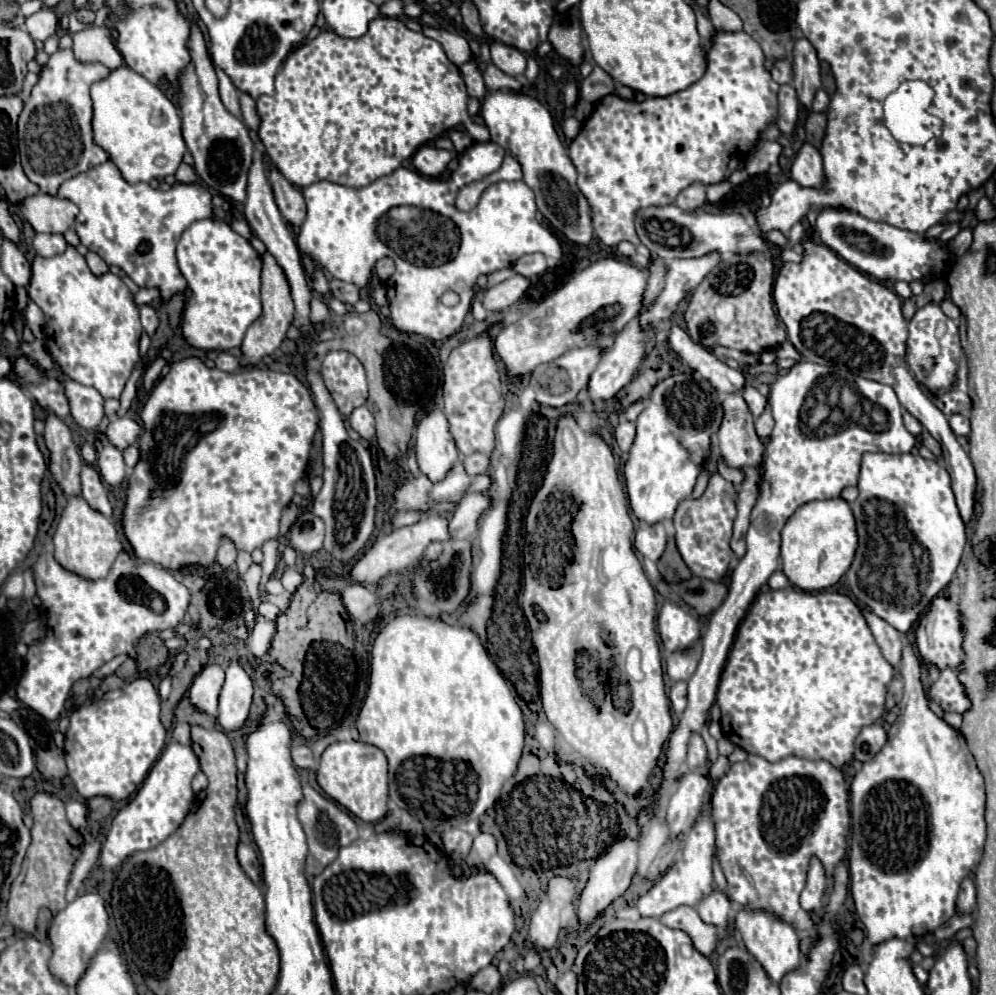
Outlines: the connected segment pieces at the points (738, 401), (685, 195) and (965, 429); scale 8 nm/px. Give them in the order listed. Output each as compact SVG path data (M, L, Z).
M731 393L723 401L723 423L717 433L717 451L727 467L757 467L765 455L763 441L753 429L751 411L741 393Z
M693 183L691 187L683 189L675 201L675 205L681 207L683 211L695 211L703 203L705 203L705 185L699 183Z
M951 415L949 417L949 425L951 425L955 435L969 435L969 431L971 431L969 419L963 417L963 415Z

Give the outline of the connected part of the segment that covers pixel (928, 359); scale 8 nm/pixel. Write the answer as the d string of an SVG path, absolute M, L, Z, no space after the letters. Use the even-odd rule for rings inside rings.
M927 303L921 307L909 321L909 339L907 339L907 363L917 381L921 381L935 395L951 389L951 381L957 373L961 361L961 341L959 327L941 311L939 305Z

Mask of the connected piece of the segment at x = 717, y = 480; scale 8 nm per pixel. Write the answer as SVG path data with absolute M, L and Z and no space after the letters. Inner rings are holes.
M715 473L715 475L711 475L709 485L701 499L685 499L677 507L677 513L673 519L675 529L677 529L677 533L675 533L677 549L683 557L683 561L687 563L687 567L691 569L691 573L697 577L721 581L729 571L729 563L733 557L733 551L729 549L729 539L731 539L733 521L737 515L733 491L735 491L733 485ZM685 517L691 519L689 525L683 525Z

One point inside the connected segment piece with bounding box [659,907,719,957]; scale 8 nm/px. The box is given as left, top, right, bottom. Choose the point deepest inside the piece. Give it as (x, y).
(704, 936)

